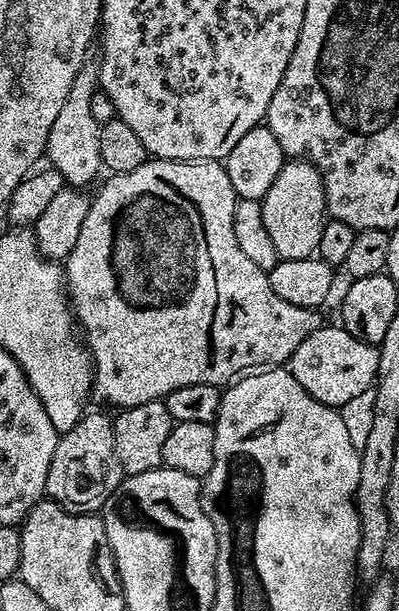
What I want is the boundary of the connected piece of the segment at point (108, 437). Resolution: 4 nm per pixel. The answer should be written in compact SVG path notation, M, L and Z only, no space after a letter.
M82 415L74 427L57 440L51 469L47 469L45 495L54 503L78 513L97 513L120 485L123 472L113 448L113 419L105 415Z

